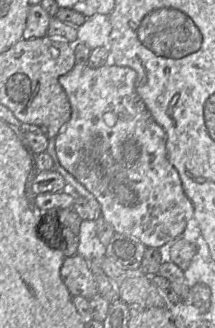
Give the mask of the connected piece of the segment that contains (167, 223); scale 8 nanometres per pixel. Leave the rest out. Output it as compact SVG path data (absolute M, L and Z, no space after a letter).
M76 63L73 69L59 78L59 83L66 92L71 105L71 118L55 138L55 149L60 164L86 187L100 204L101 217L112 225L115 232L134 237L146 247L160 248L173 242L185 230L194 215L194 207L184 193L180 176L170 163L167 155L167 136L164 129L153 119L146 105L136 91L137 73L130 67L107 64L99 68L90 68L87 64Z

